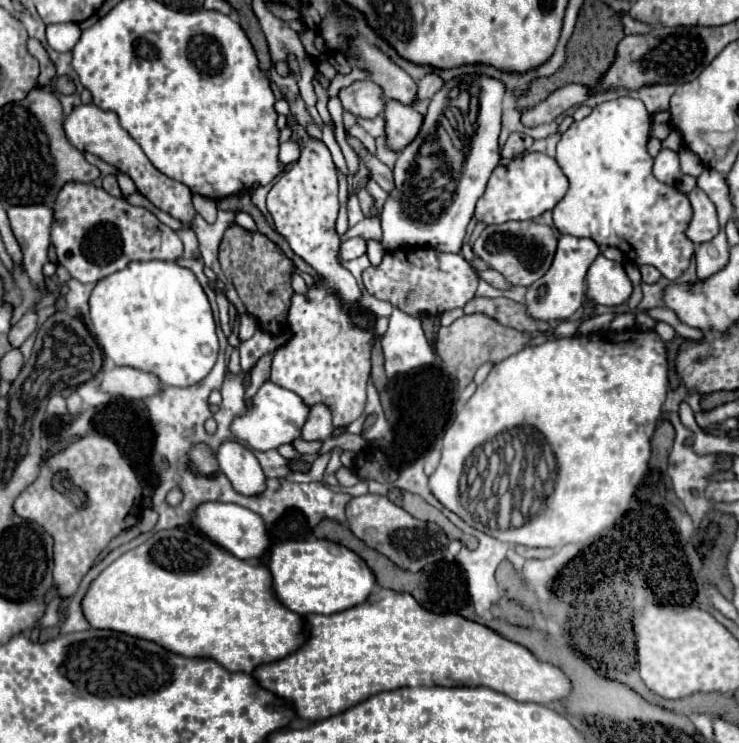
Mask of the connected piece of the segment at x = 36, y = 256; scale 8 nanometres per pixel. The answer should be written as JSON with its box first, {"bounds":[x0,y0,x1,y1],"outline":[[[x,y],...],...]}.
{"bounds":[8,205,52,287],"outline":[[[16,205],[8,209],[12,233],[22,249],[22,263],[34,287],[42,287],[42,267],[48,261],[52,209],[46,205]]]}

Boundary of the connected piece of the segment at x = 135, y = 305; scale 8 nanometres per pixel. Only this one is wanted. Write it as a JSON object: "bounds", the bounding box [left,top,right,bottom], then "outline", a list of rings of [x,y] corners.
{"bounds":[90,261,218,387],"outline":[[[134,261],[126,269],[116,271],[112,275],[104,277],[102,281],[98,281],[94,291],[92,291],[92,295],[90,295],[90,317],[92,317],[94,329],[96,329],[98,343],[102,345],[102,351],[104,351],[106,357],[110,357],[118,367],[124,365],[124,367],[134,367],[134,369],[140,369],[140,371],[146,371],[146,373],[154,373],[156,377],[160,377],[160,381],[164,385],[176,385],[176,387],[194,385],[194,383],[202,381],[210,373],[214,363],[216,363],[216,357],[218,357],[218,335],[216,335],[216,323],[214,323],[214,317],[212,317],[210,301],[208,301],[208,297],[206,297],[206,293],[202,289],[202,285],[198,283],[196,275],[190,269],[180,267],[174,261]]]}

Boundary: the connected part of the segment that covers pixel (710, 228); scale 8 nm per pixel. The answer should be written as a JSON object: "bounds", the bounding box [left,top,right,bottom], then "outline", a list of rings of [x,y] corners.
{"bounds":[688,187,720,245],"outline":[[[694,187],[688,193],[688,197],[690,197],[692,209],[694,209],[694,217],[692,217],[690,227],[688,227],[688,237],[696,245],[700,245],[700,243],[710,241],[712,237],[718,235],[718,231],[720,231],[718,215],[716,215],[714,203],[708,199],[708,195],[700,187]]]}

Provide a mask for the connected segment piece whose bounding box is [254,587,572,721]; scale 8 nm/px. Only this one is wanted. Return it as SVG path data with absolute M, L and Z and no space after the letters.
M376 589L368 601L352 609L332 613L332 615L308 615L306 629L310 633L308 641L286 659L260 665L254 671L256 681L272 691L274 695L286 699L300 719L322 721L338 715L368 697L392 691L400 687L490 687L504 693L516 701L532 703L552 703L562 701L572 693L570 679L560 667L540 661L524 645L504 639L494 629L470 621L454 613L434 613L424 609L410 593L398 593L392 589Z

